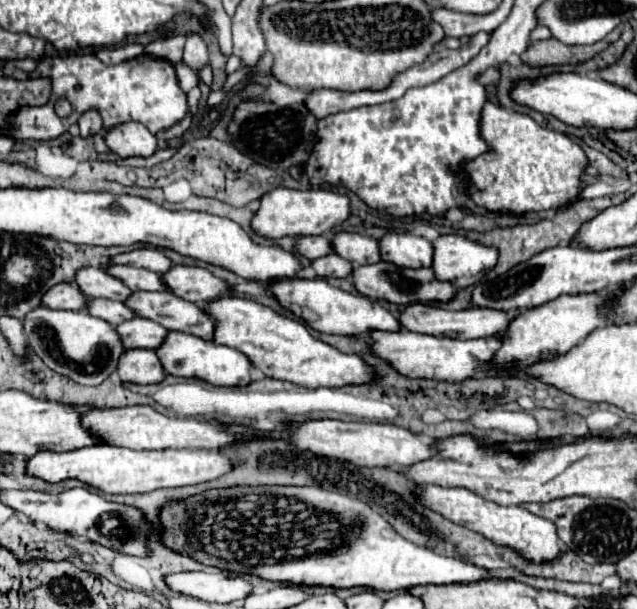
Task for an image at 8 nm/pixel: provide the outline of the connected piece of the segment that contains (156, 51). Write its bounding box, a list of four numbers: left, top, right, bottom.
[145,36,187,64]

